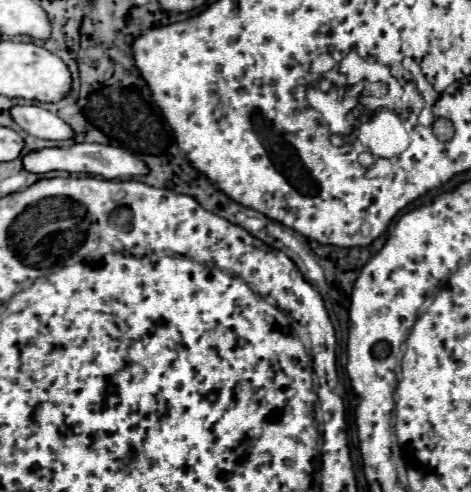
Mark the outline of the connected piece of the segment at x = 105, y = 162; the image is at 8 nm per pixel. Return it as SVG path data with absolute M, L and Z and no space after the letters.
M80 142L80 144L72 144L68 148L42 148L42 150L34 150L26 156L22 156L22 166L28 172L36 172L36 174L46 174L50 170L64 170L64 172L78 172L78 174L96 174L102 178L132 178L132 176L140 176L146 174L148 168L142 160L138 160L130 150L118 148L118 146L104 146L104 144L88 144L88 142Z

